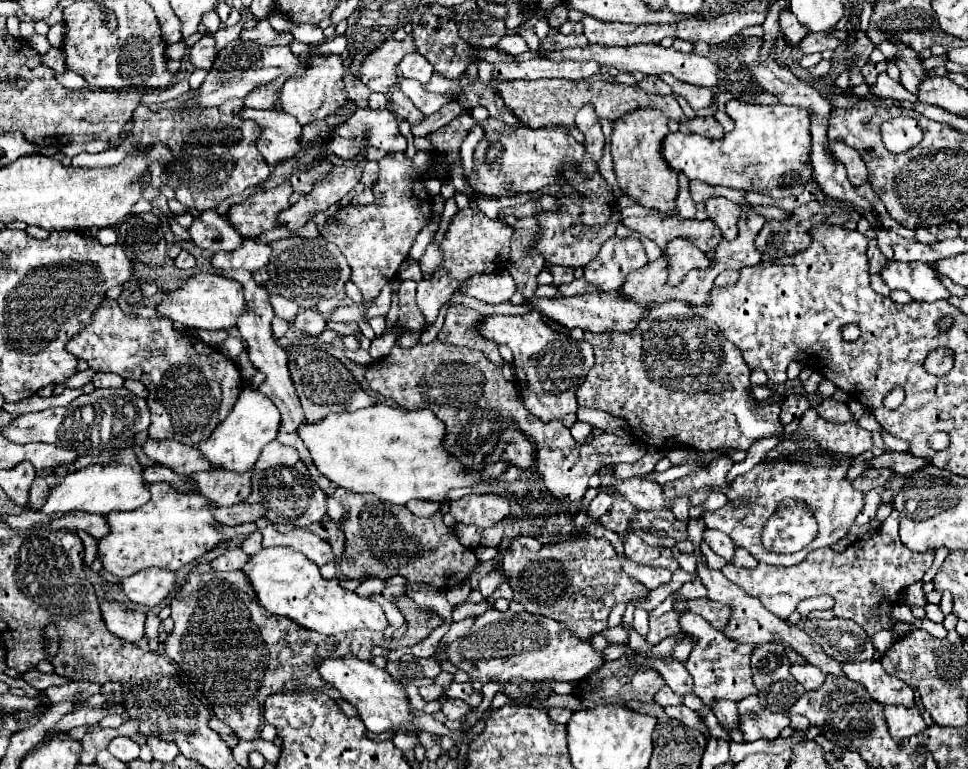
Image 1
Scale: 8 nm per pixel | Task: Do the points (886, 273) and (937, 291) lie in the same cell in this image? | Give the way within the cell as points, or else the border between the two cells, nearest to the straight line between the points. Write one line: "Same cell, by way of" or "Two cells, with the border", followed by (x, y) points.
Same cell, by way of (917, 287)

